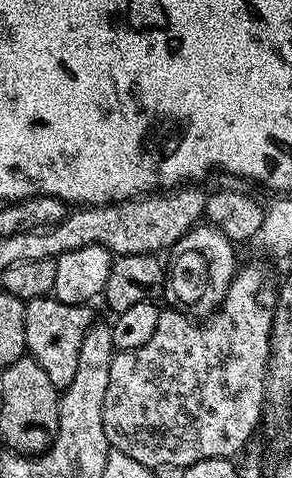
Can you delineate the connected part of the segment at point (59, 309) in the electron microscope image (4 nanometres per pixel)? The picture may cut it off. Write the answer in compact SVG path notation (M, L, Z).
M53 295L41 296L26 301L24 310L24 330L26 331L26 351L32 359L40 362L52 378L52 386L64 390L76 378L76 365L80 363L80 346L84 346L86 332L95 323L96 316L85 304L65 304Z

